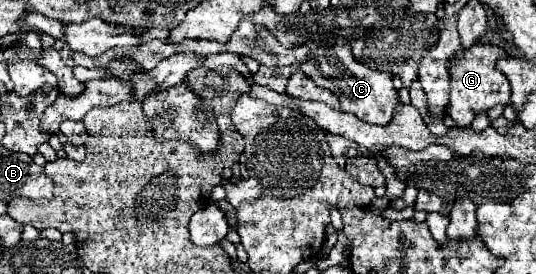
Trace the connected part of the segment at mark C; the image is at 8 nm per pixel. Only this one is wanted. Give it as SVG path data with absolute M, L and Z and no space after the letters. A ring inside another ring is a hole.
M255 25L257 31L257 43L271 55L275 55L277 59L277 67L285 67L285 65L297 65L303 73L307 73L307 77L325 89L331 89L335 95L339 95L343 111L345 113L353 113L359 119L367 121L367 123L377 123L377 125L387 125L393 117L393 109L399 103L399 95L393 89L391 83L391 73L387 71L375 71L369 69L365 65L361 65L353 53L351 53L351 45L319 45L319 43L301 43L301 45L293 45L293 47L285 47L277 41L277 37L261 27Z

